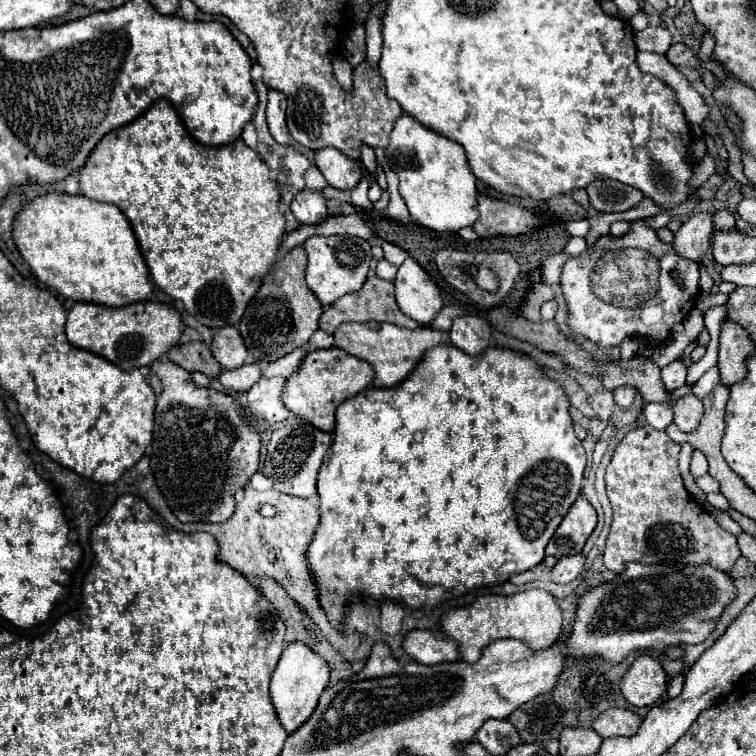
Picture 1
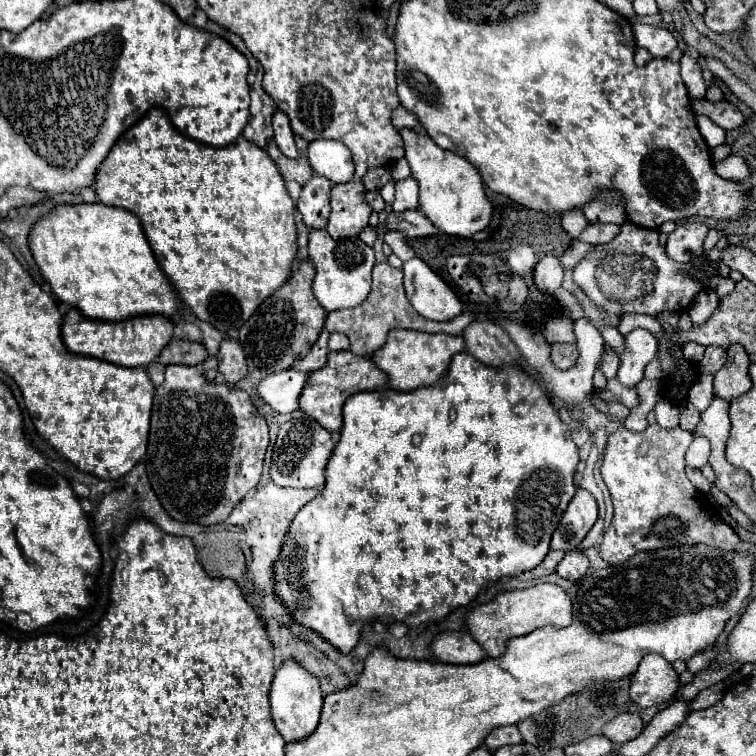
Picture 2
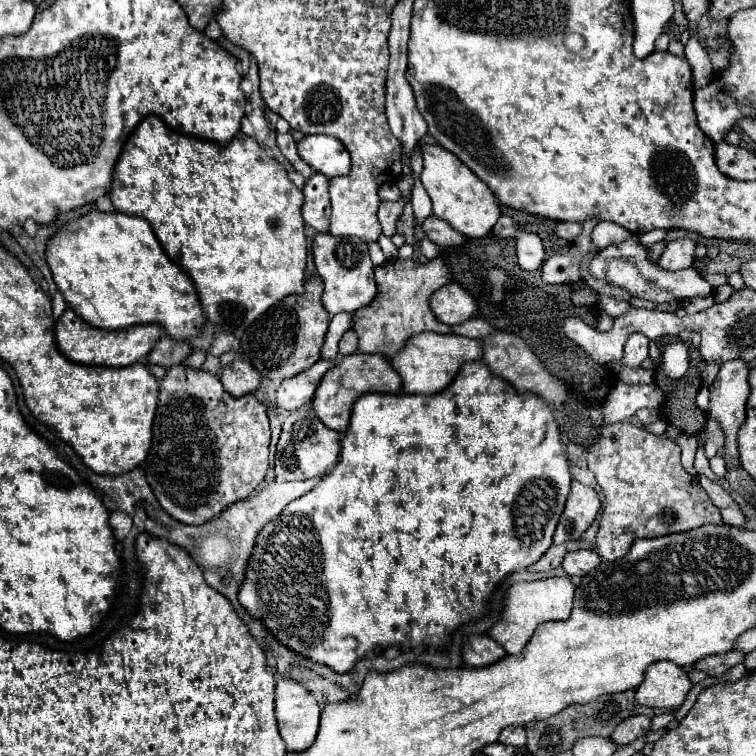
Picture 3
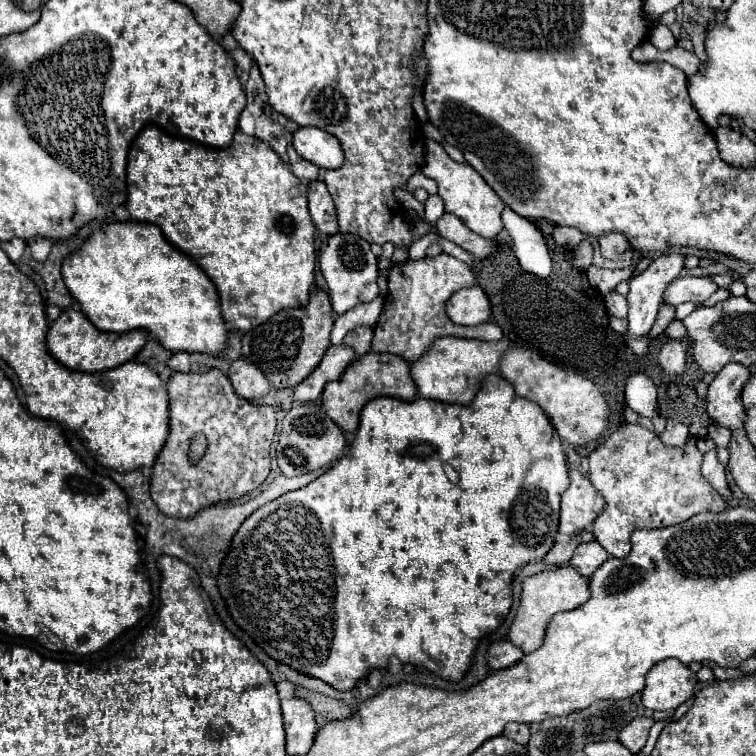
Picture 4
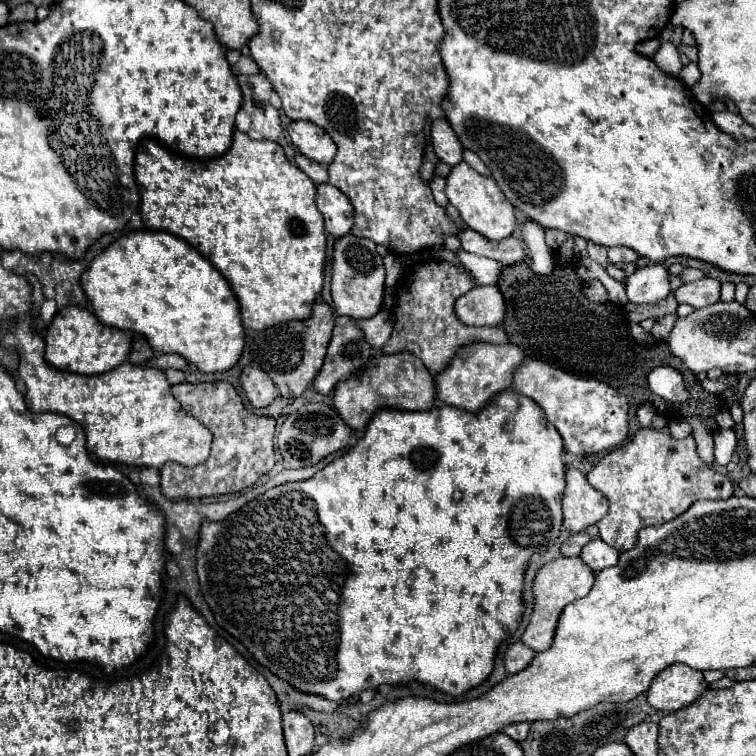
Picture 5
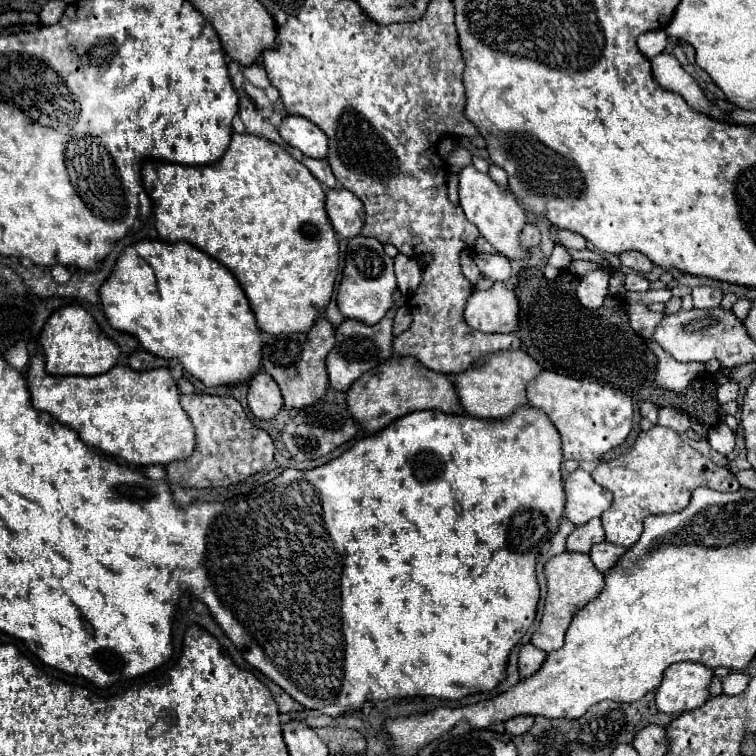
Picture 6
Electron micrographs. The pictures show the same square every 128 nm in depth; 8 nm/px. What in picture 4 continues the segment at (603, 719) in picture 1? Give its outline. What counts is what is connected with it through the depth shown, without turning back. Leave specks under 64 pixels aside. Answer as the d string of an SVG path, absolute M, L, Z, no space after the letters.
M634 718L626 728L624 732L620 732L618 740L630 748L630 752L640 752L644 746L646 746L646 740L648 740L648 732L652 728L654 720L652 718Z

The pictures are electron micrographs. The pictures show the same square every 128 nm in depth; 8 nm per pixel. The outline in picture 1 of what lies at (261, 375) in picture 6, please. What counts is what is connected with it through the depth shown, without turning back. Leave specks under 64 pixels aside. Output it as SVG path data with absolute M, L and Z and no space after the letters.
M224 326L216 330L212 340L212 354L224 370L236 370L244 366L248 358L244 342L240 340L240 334L234 326Z

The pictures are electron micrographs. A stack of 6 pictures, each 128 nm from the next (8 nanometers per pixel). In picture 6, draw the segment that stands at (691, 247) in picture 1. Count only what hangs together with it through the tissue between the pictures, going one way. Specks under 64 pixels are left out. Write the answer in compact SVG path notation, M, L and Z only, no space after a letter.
M626 272L626 276L624 276L624 286L626 286L626 290L648 290L648 288L650 288L650 282L648 282L642 274Z

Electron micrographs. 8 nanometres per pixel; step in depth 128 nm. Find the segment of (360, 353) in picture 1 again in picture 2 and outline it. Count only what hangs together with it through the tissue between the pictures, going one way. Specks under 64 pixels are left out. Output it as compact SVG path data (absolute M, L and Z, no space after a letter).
M392 330L388 340L380 352L374 352L372 360L390 376L392 390L416 390L422 386L432 386L440 380L446 368L452 362L452 356L464 352L466 346L462 344L462 336L450 334L428 334L428 332L414 332L414 330Z

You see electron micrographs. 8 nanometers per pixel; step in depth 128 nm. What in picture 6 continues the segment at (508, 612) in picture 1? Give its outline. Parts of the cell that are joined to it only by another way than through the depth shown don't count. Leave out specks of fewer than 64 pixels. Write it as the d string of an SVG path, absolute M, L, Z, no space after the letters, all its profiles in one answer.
M562 552L554 556L546 568L546 578L548 578L548 598L546 598L546 608L542 622L538 630L532 636L532 644L544 652L552 652L562 648L564 644L564 634L572 622L572 616L584 608L588 602L592 602L602 590L604 590L604 574L596 570L592 558L582 552Z

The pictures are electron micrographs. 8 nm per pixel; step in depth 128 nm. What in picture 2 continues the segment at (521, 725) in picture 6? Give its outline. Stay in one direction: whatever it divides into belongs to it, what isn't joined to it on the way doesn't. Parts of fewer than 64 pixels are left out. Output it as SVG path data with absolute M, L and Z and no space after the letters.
M518 726L496 728L486 738L486 746L490 750L496 750L496 748L502 748L502 746L508 746L508 744L520 744L520 742L522 742L522 736L520 736Z

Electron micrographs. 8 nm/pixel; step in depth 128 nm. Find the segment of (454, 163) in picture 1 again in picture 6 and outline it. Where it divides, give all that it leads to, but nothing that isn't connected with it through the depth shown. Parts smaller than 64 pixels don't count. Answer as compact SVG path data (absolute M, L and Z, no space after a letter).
M466 166L460 172L460 206L464 208L466 218L474 226L478 226L480 234L492 244L496 252L500 252L508 260L528 260L530 258L532 252L520 244L520 232L526 224L526 212L510 190L498 186L488 174L478 172L474 166Z

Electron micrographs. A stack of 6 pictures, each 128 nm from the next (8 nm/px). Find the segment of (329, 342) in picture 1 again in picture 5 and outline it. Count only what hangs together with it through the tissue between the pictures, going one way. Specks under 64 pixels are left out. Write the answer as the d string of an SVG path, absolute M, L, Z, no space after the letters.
M382 310L380 314L376 314L374 318L368 320L358 320L360 328L364 328L366 340L368 344L372 344L374 348L382 348L382 344L390 338L392 334L392 326L394 326L394 316L386 310Z

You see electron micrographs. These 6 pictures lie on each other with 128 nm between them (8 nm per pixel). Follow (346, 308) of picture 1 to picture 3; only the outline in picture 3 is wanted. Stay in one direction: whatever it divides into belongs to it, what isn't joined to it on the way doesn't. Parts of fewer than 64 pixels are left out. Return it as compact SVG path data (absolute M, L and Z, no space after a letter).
M414 258L388 262L382 268L376 268L376 282L380 286L378 298L372 304L360 308L360 312L356 312L354 330L360 340L358 352L370 352L370 354L374 352L374 354L382 354L386 358L392 358L394 354L398 354L406 346L406 340L410 340L412 336L426 332L426 330L440 332L440 334L454 332L454 334L478 338L478 340L482 340L494 332L494 328L482 318L468 320L458 326L448 326L434 316L434 312L430 308L430 296L438 288L442 288L444 284L452 282L452 272L442 258L434 258L426 264L416 264Z

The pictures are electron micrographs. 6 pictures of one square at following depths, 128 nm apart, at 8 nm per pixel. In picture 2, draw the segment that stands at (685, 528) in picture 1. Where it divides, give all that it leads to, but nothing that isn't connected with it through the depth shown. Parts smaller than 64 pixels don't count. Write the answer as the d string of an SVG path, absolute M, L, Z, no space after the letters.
M658 424L648 426L644 432L620 428L606 436L600 474L612 496L614 518L600 544L602 560L616 566L642 550L696 542L706 542L724 550L738 548L740 538L722 522L718 508L686 478L684 454L692 438L688 430L666 430Z

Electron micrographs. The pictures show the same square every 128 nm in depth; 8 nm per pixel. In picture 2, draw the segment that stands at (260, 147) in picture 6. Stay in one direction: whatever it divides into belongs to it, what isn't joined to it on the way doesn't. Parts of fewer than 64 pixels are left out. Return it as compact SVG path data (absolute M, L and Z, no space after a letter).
M152 108L152 110L146 112L146 116L140 122L136 122L128 132L124 132L124 136L120 136L118 142L114 144L112 154L104 160L104 164L100 166L100 172L96 176L96 194L98 194L102 204L124 208L124 210L128 210L128 212L132 212L140 218L144 232L148 236L148 242L154 250L154 256L156 256L160 268L164 270L164 274L170 278L172 286L178 290L178 296L182 298L182 302L188 304L200 320L210 322L220 332L234 334L256 312L256 308L272 292L276 292L280 286L284 286L284 282L288 282L288 278L292 276L292 264L298 258L298 242L296 242L298 232L296 232L296 224L294 224L296 204L290 198L290 194L284 186L284 178L282 178L278 166L274 164L274 160L268 156L268 152L258 148L256 144L248 142L244 136L238 136L236 142L222 146L222 148L208 146L208 144L202 144L198 140L192 140L192 138L180 134L174 128L174 124L168 120L168 116L162 108Z

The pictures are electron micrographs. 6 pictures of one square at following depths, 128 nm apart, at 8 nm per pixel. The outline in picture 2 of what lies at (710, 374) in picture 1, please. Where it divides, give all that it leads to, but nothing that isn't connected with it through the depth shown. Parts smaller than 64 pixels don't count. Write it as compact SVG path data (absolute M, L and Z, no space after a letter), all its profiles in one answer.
M702 374L702 376L698 378L698 382L690 388L688 400L690 400L690 402L694 404L694 408L702 414L702 412L710 406L712 398L714 398L714 394L712 394L712 376Z

